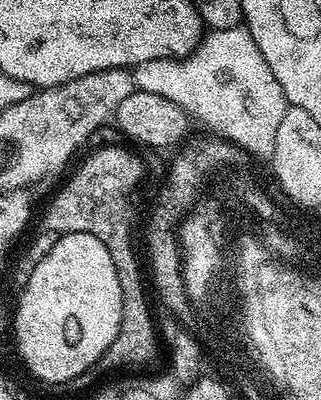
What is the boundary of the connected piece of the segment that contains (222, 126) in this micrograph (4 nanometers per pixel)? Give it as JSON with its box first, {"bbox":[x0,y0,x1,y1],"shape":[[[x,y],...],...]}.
{"bbox":[134,26,290,158],"shape":[[[244,26],[209,31],[189,56],[175,60],[158,58],[135,65],[134,84],[146,94],[170,98],[170,102],[188,113],[193,121],[201,120],[206,127],[213,128],[212,132],[217,137],[223,138],[237,149],[245,148],[252,156],[264,158],[271,157],[274,142],[278,138],[278,126],[282,126],[282,114],[290,107],[278,78],[274,78],[274,70],[270,70],[266,58],[262,58],[262,50],[258,50],[258,42],[254,42]]]}

